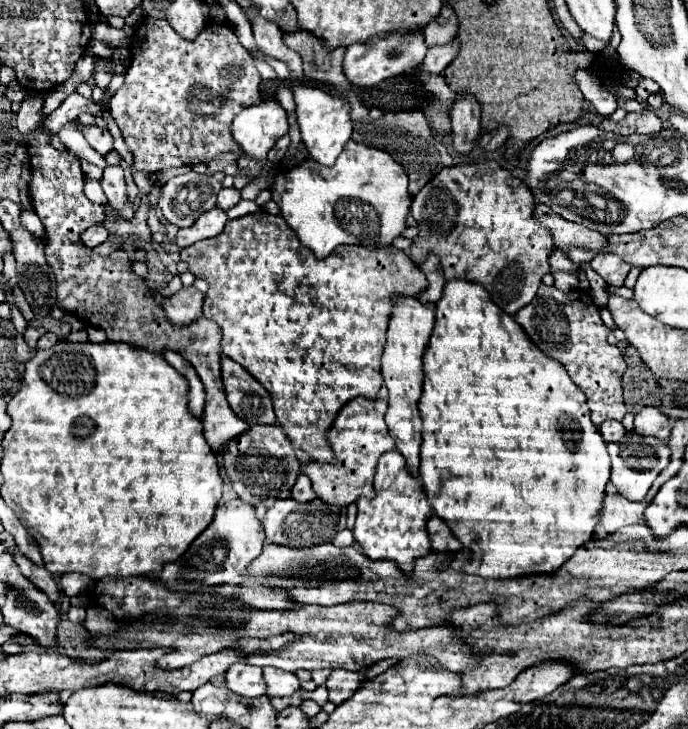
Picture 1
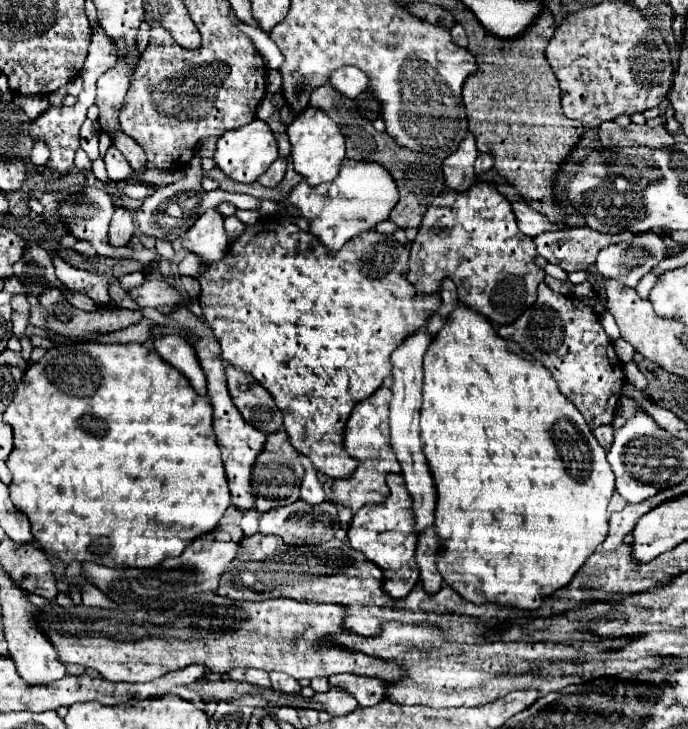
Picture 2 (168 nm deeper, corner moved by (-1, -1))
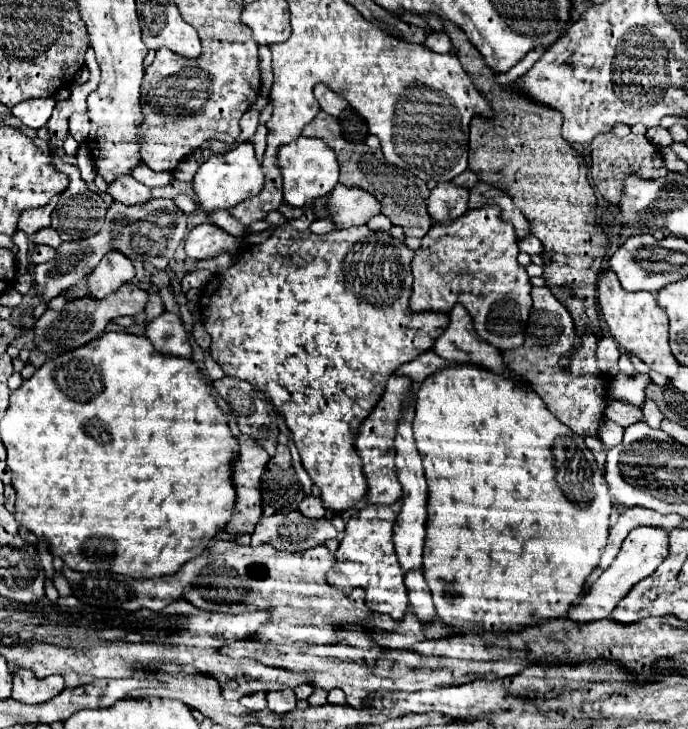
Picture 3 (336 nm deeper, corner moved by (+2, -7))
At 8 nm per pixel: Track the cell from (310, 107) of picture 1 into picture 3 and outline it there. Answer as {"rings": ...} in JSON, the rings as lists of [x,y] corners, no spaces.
{"rings":[[[297,137],[279,149],[279,167],[283,171],[283,199],[293,207],[305,207],[329,193],[339,179],[339,163],[335,151],[317,137]]]}

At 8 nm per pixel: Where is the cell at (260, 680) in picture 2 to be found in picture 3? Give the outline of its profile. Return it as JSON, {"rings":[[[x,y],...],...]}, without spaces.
{"rings":[[[257,691],[257,693],[249,693],[249,695],[243,695],[239,699],[241,705],[245,705],[249,711],[261,711],[267,707],[267,701],[265,701],[265,691]]]}

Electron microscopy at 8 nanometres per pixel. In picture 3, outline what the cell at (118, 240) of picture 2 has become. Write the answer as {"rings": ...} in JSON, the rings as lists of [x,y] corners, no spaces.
{"rings":[[[117,249],[109,251],[89,275],[91,297],[103,299],[103,297],[111,295],[121,285],[129,283],[133,279],[133,275],[135,275],[135,269],[133,269],[131,259],[125,257],[123,253],[119,253]]]}

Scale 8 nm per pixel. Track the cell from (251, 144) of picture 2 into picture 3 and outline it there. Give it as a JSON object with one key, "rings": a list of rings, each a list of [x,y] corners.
{"rings":[[[243,141],[235,149],[229,149],[225,153],[211,153],[211,157],[205,163],[201,163],[193,179],[193,189],[197,193],[197,203],[207,213],[215,209],[229,209],[235,203],[257,195],[259,189],[263,189],[263,169],[255,157],[253,143]]]}

